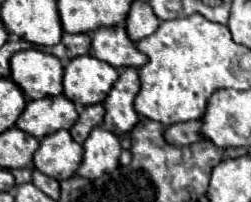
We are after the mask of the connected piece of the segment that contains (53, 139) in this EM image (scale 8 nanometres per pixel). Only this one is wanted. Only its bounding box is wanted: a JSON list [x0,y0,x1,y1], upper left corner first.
[33,129,83,181]

